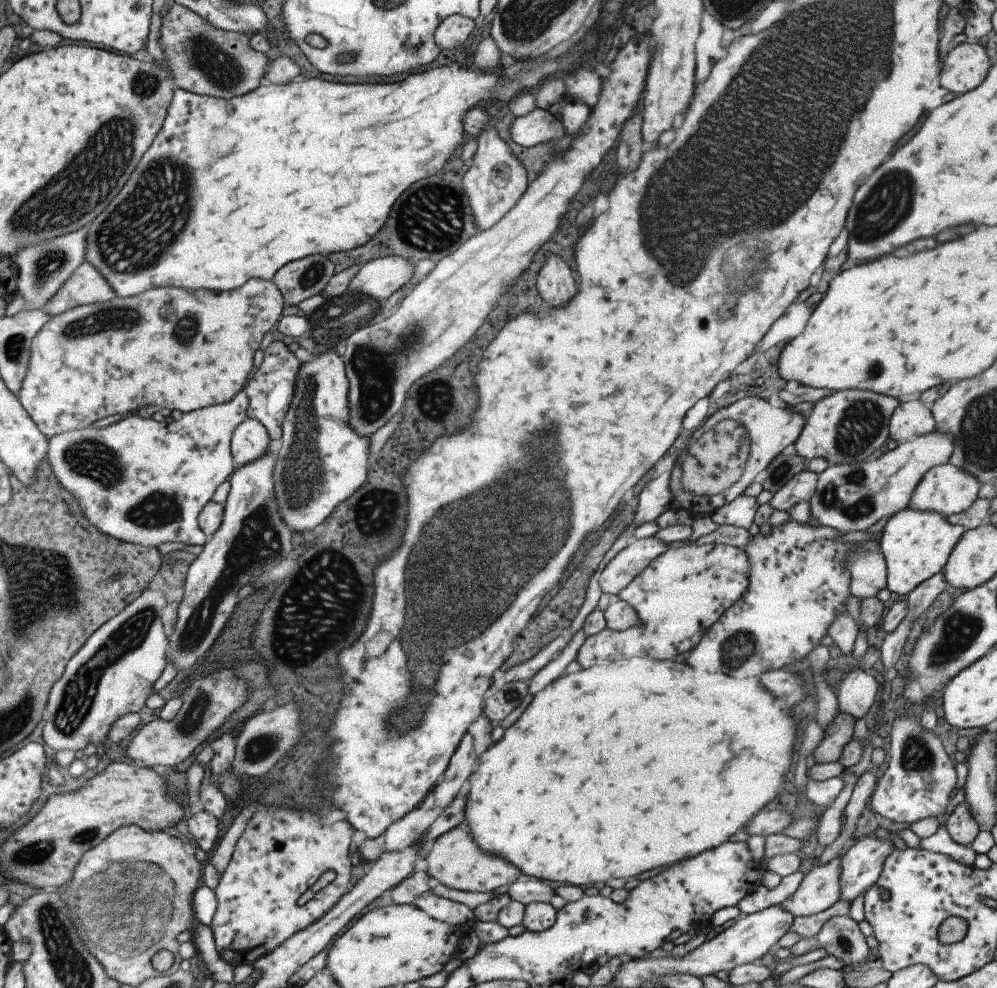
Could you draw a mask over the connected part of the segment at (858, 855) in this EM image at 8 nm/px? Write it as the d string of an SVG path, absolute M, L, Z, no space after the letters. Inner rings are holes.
M866 837L856 840L853 847L842 853L841 899L846 899L850 903L860 893L866 892L878 880L886 859L895 851L895 848L889 838Z

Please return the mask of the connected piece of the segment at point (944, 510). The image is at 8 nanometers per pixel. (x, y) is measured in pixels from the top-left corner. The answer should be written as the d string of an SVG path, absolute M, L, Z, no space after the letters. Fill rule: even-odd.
M947 463L926 472L922 481L914 490L909 509L922 512L938 512L938 514L947 518L968 510L978 499L980 488L981 484L974 476L964 472L962 468L956 468L956 466Z

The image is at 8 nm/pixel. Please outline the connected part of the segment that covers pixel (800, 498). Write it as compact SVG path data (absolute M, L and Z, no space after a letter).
M810 470L797 473L769 502L774 510L788 511L798 503L809 502L817 490L818 475Z

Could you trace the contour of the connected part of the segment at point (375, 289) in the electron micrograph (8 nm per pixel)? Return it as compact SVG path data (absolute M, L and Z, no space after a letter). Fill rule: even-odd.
M388 256L368 262L356 278L352 278L348 292L350 295L362 294L366 298L384 302L402 286L406 286L414 274L414 264L400 256Z

